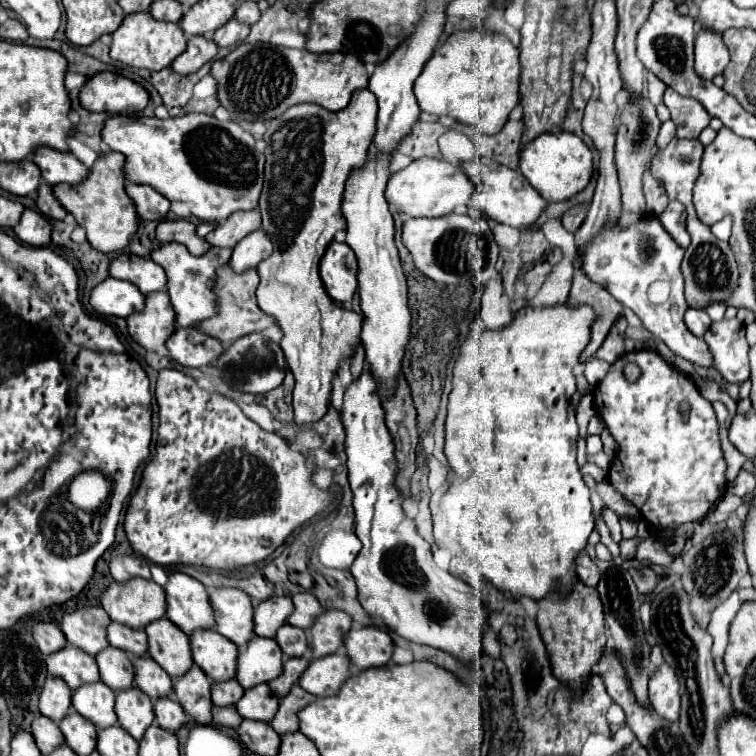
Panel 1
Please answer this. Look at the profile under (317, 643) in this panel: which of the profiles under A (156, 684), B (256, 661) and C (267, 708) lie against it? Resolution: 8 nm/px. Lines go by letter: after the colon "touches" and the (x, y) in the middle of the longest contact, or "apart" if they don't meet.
A: apart
B: apart
C: apart

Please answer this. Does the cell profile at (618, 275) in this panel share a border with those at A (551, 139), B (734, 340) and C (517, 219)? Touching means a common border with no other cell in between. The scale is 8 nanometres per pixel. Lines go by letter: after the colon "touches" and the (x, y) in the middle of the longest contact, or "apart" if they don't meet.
A: apart
B: touches (710, 351)
C: apart

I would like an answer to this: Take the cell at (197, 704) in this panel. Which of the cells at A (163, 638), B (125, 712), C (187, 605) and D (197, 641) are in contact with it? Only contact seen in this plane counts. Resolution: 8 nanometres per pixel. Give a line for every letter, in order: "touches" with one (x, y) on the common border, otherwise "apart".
A: touches (184, 672)
B: apart
C: apart
D: touches (203, 671)

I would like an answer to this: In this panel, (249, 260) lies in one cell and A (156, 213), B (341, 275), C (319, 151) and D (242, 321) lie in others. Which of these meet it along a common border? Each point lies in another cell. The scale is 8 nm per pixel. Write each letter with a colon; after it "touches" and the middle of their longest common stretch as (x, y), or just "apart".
A: apart
B: apart
C: touches (271, 244)
D: touches (242, 272)

